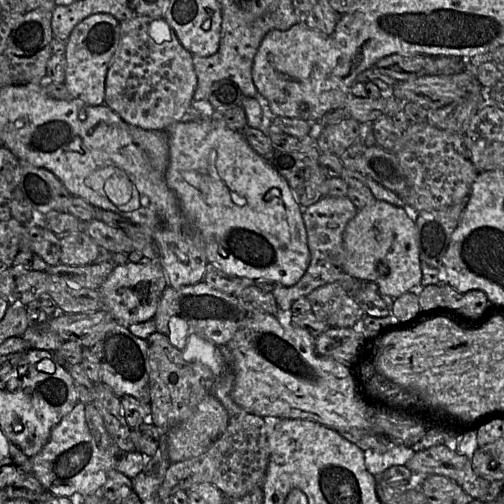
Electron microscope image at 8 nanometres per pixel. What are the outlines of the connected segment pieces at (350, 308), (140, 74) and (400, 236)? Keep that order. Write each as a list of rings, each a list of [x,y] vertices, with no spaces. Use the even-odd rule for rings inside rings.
[[[334,282],[309,293],[311,312],[330,328],[358,328],[363,312],[343,285]]]
[[[135,15],[120,22],[120,40],[108,67],[105,81],[105,102],[126,123],[144,130],[165,130],[182,120],[191,107],[197,86],[192,54],[179,42],[173,29],[163,17]]]
[[[375,200],[371,205],[358,210],[343,231],[343,248],[343,272],[357,280],[375,283],[393,299],[422,287],[415,220],[409,217],[404,208]],[[378,264],[387,267],[386,276],[379,275]]]

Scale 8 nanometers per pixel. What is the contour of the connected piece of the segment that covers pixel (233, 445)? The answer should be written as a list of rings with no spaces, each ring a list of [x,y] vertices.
[[[250,413],[230,419],[226,430],[204,453],[170,463],[158,490],[160,500],[170,499],[176,491],[187,491],[200,483],[213,484],[227,499],[241,498],[255,487],[261,487],[270,457],[269,439],[278,419],[282,418],[263,418]]]

